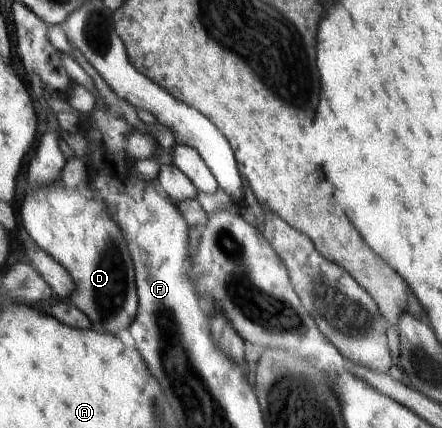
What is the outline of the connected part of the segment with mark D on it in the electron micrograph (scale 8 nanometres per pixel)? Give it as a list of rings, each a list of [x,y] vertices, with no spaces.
[[[59,177],[45,187],[32,189],[32,193],[27,195],[23,203],[21,221],[23,227],[27,229],[32,245],[39,247],[41,251],[46,251],[70,273],[75,283],[75,293],[69,297],[69,300],[79,308],[79,311],[87,315],[91,322],[91,329],[99,333],[115,335],[123,329],[128,329],[137,315],[139,300],[135,269],[121,229],[117,227],[115,219],[111,219],[111,215],[107,213],[105,203],[95,199],[95,195],[87,197],[85,184],[83,182],[67,185]]]

